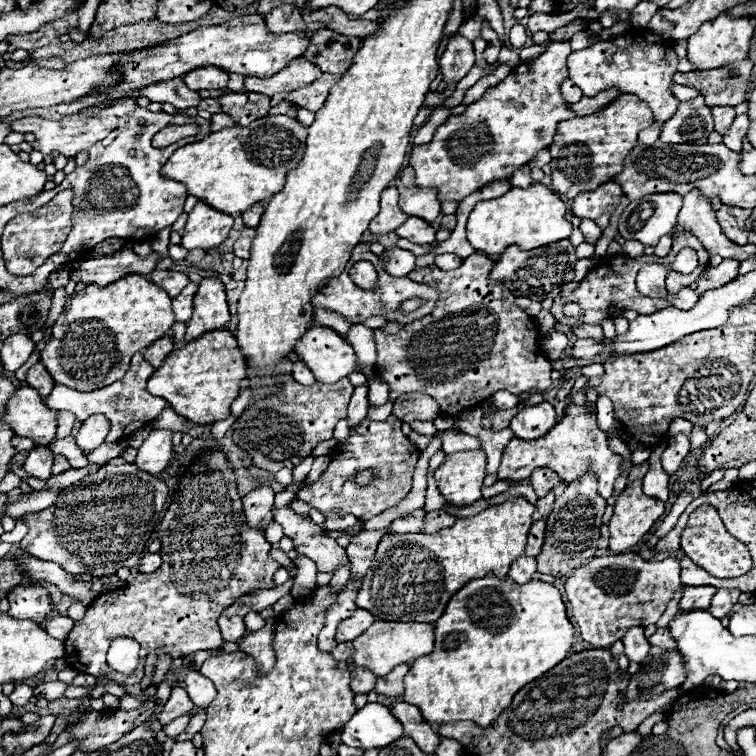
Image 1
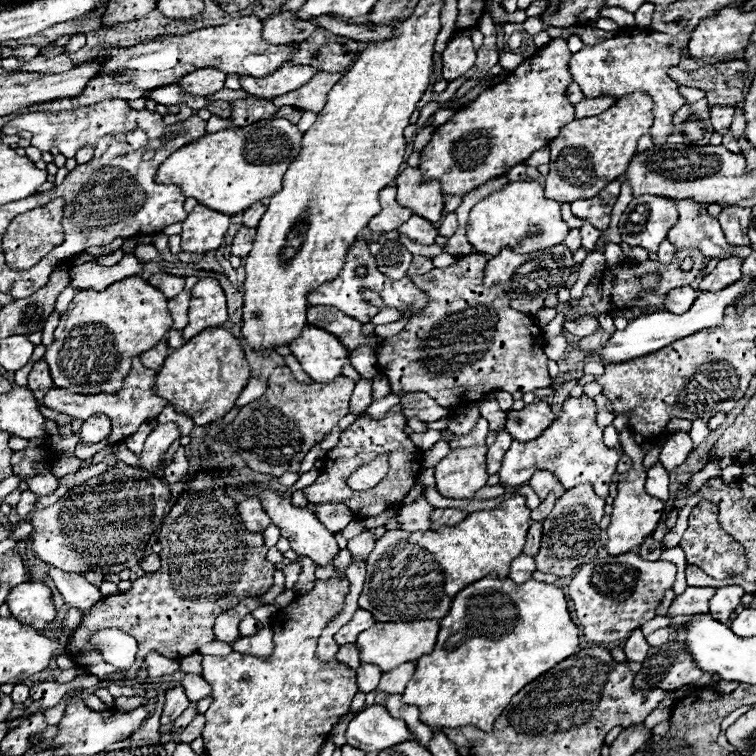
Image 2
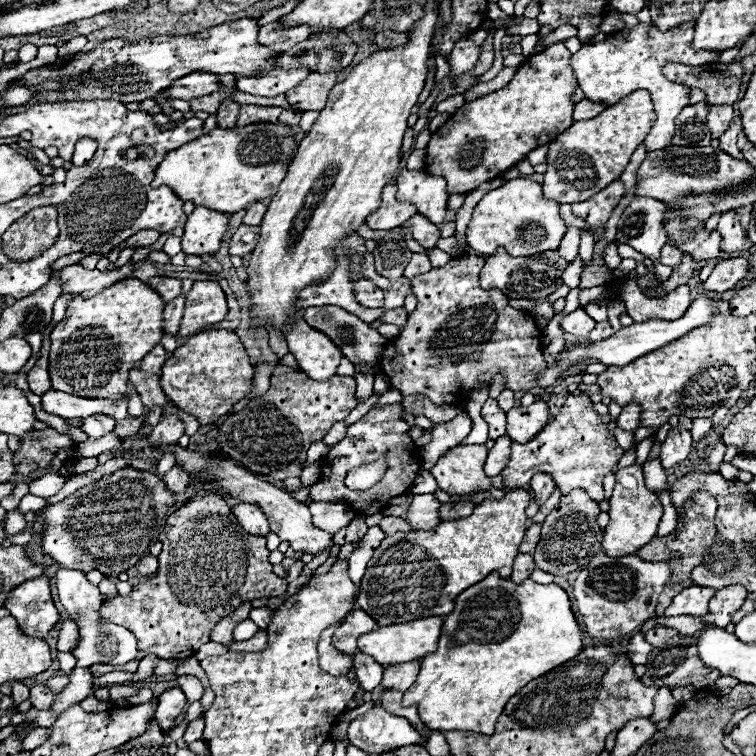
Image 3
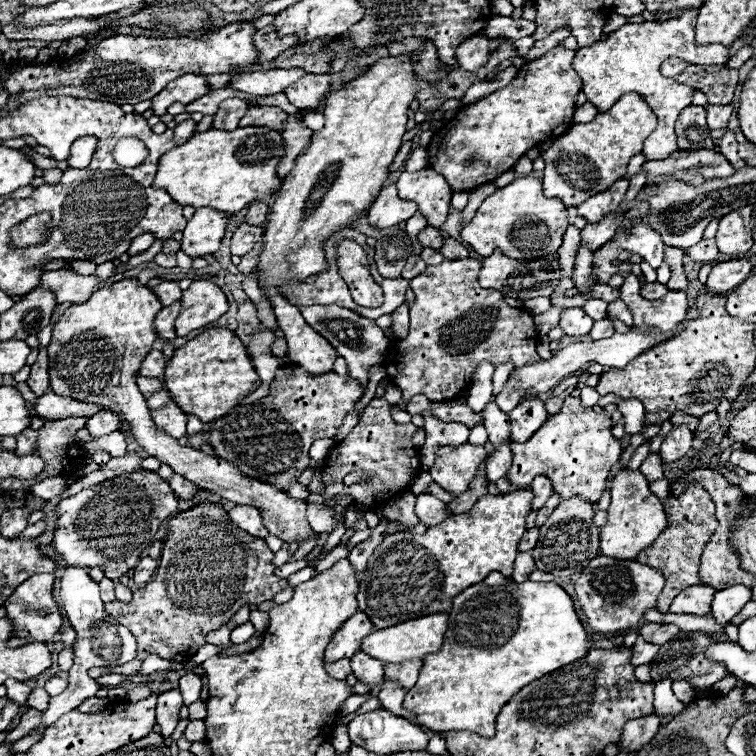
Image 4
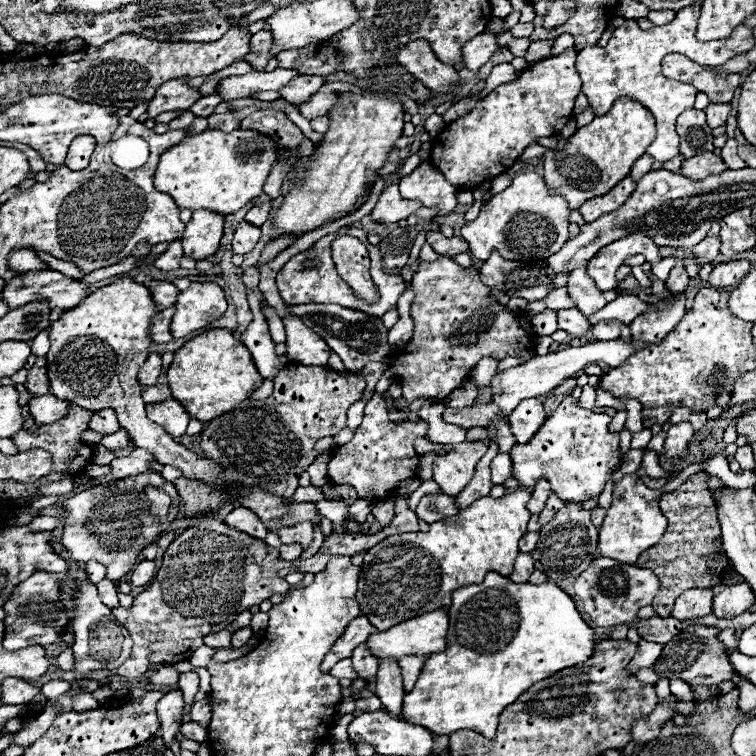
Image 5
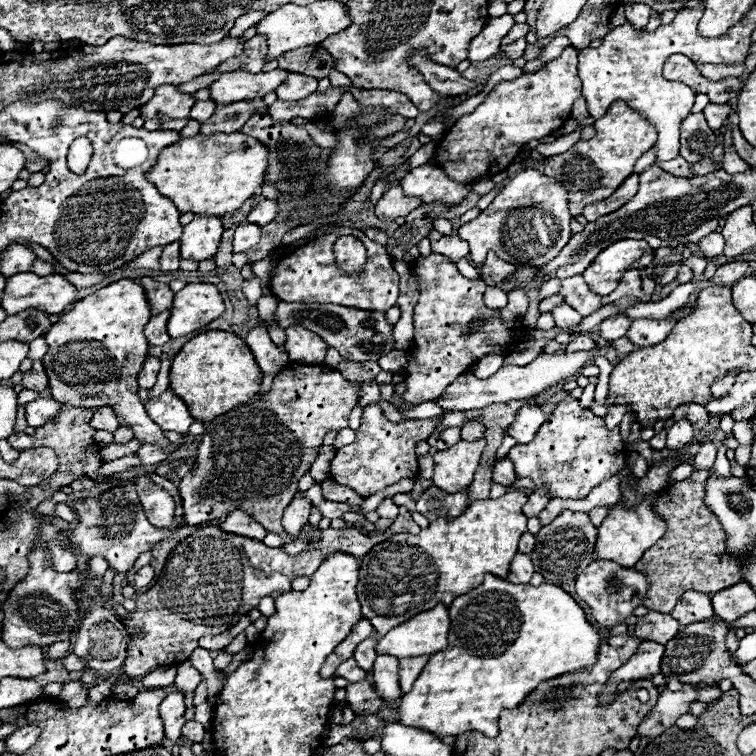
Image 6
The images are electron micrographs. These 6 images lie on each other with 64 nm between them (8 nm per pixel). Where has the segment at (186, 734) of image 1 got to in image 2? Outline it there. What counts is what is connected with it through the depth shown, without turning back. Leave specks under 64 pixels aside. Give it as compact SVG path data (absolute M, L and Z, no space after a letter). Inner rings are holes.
M196 714L196 716L194 716L194 720L188 724L188 728L182 732L180 742L190 744L190 742L192 742L196 736L200 736L202 728L204 728L204 714Z

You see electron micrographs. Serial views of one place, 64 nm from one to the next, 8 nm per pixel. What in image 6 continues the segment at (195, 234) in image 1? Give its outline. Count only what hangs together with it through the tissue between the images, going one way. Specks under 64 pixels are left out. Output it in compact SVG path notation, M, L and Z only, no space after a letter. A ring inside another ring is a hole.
M196 214L190 224L186 224L180 238L182 258L186 260L208 260L216 254L222 236L222 218L220 216L202 216Z

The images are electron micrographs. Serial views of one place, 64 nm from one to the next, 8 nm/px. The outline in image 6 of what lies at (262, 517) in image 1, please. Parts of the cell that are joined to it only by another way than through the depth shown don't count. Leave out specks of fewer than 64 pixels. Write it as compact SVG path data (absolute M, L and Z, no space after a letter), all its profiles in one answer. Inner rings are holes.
M234 510L226 516L226 520L220 524L222 530L232 532L232 534L240 534L240 536L248 536L254 540L264 540L264 536L268 534L252 516L248 516L244 510Z

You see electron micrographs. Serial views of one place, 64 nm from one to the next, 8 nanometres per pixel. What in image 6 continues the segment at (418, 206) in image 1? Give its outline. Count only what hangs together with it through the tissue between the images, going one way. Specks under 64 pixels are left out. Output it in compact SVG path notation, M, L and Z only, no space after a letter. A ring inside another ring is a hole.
M430 164L410 170L408 176L402 178L400 186L408 198L420 198L424 204L440 202L450 206L460 204L472 190L472 184L456 184L448 180L442 168Z

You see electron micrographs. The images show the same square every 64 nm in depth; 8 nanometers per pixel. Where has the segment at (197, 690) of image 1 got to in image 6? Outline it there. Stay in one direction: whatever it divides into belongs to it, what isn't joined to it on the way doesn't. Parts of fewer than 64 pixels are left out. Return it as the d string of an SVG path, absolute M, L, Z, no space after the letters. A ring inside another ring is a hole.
M186 660L178 666L178 674L176 674L176 686L180 692L194 692L196 686L200 682L200 672L196 668L192 668L192 664Z

